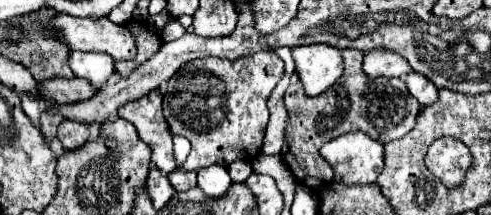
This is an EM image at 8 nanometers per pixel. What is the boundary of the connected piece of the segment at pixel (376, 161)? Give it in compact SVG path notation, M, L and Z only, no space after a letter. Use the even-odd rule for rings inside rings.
M351 131L331 139L319 151L331 165L335 183L367 185L383 171L383 145L367 137L363 131Z

